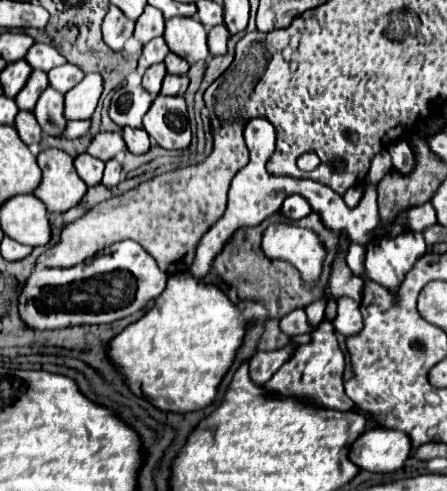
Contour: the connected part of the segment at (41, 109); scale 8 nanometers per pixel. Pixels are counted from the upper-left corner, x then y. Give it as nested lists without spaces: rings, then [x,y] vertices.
[[[48,87],[38,99],[34,115],[46,135],[62,137],[62,133],[68,125],[68,119],[64,117],[64,95],[60,95],[56,89]]]

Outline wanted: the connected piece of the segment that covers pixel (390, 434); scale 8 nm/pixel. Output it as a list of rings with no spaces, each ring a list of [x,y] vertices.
[[[368,429],[350,449],[350,459],[364,471],[394,473],[414,453],[406,433],[394,429]]]

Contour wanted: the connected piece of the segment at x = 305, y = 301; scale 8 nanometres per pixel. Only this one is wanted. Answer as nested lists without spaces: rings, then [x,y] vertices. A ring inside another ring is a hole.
[[[312,211],[308,217],[304,217],[304,219],[300,219],[300,221],[292,221],[292,225],[298,225],[298,227],[306,227],[306,229],[316,231],[316,233],[322,237],[324,245],[328,247],[328,251],[330,251],[330,253],[328,253],[330,259],[328,259],[326,265],[324,265],[324,273],[320,275],[318,285],[316,285],[314,289],[310,289],[310,291],[304,289],[304,285],[302,285],[302,281],[300,281],[300,273],[296,271],[294,265],[290,265],[288,261],[282,261],[282,259],[270,259],[270,257],[266,257],[264,251],[262,251],[262,247],[260,247],[264,229],[266,229],[268,225],[272,225],[272,223],[280,223],[280,219],[282,219],[280,213],[274,213],[274,215],[268,217],[262,225],[256,225],[256,227],[252,227],[252,229],[250,229],[250,227],[238,229],[238,231],[232,235],[232,239],[228,241],[228,245],[224,247],[224,251],[222,251],[222,253],[216,257],[216,261],[214,261],[214,271],[216,271],[226,283],[238,287],[238,297],[240,297],[242,301],[262,299],[262,303],[270,309],[270,317],[276,317],[276,319],[288,315],[288,313],[294,311],[294,309],[304,309],[304,307],[308,307],[312,301],[326,299],[326,287],[328,287],[328,281],[330,281],[330,275],[332,275],[332,265],[334,265],[334,259],[336,259],[336,255],[338,255],[338,251],[340,251],[340,231],[328,229],[318,213]]]

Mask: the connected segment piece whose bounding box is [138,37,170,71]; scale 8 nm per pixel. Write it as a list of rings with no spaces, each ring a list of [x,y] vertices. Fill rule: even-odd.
[[[156,37],[156,39],[152,39],[150,43],[144,45],[144,51],[142,51],[142,55],[140,55],[140,61],[138,61],[140,71],[148,69],[150,65],[162,63],[164,57],[166,57],[168,53],[170,53],[170,49],[168,49],[164,37]]]

